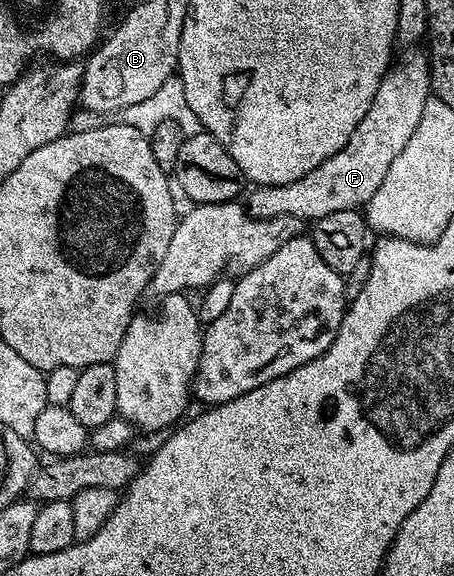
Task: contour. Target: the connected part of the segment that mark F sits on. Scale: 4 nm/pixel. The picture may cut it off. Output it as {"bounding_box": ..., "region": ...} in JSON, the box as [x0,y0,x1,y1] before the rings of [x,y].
{"bounding_box":[246,50,433,222],"region":[[[419,50],[404,51],[407,53],[403,60],[396,59],[388,68],[381,78],[381,86],[377,86],[377,94],[373,94],[373,106],[369,106],[365,118],[357,122],[353,138],[349,138],[333,158],[325,158],[317,170],[309,170],[309,174],[297,178],[297,182],[256,187],[255,193],[246,197],[247,212],[256,220],[292,216],[304,222],[314,222],[325,214],[333,214],[333,210],[366,206],[373,194],[377,194],[377,186],[381,186],[385,174],[389,174],[393,158],[397,158],[397,154],[405,150],[409,138],[413,138],[413,130],[417,130],[417,122],[421,122],[421,110],[425,110],[425,102],[433,96],[431,61],[422,51],[415,51]]]}

